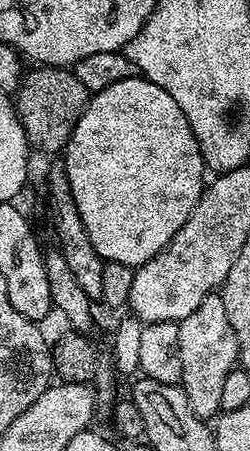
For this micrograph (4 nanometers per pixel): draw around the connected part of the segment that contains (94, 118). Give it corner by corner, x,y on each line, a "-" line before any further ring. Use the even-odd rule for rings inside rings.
144,77
115,81
115,85
107,85
107,89
90,98
83,117
79,117
63,148
63,162
67,181
71,181
75,209
79,209
79,217
83,217
95,253
106,263
119,261
119,265
134,269
151,261
151,257
158,255
175,233
183,229
207,186
207,179
201,176
206,174
207,168
199,141
195,141
195,133
191,133
187,117
183,117
183,109
179,109
167,89
159,89
159,85

